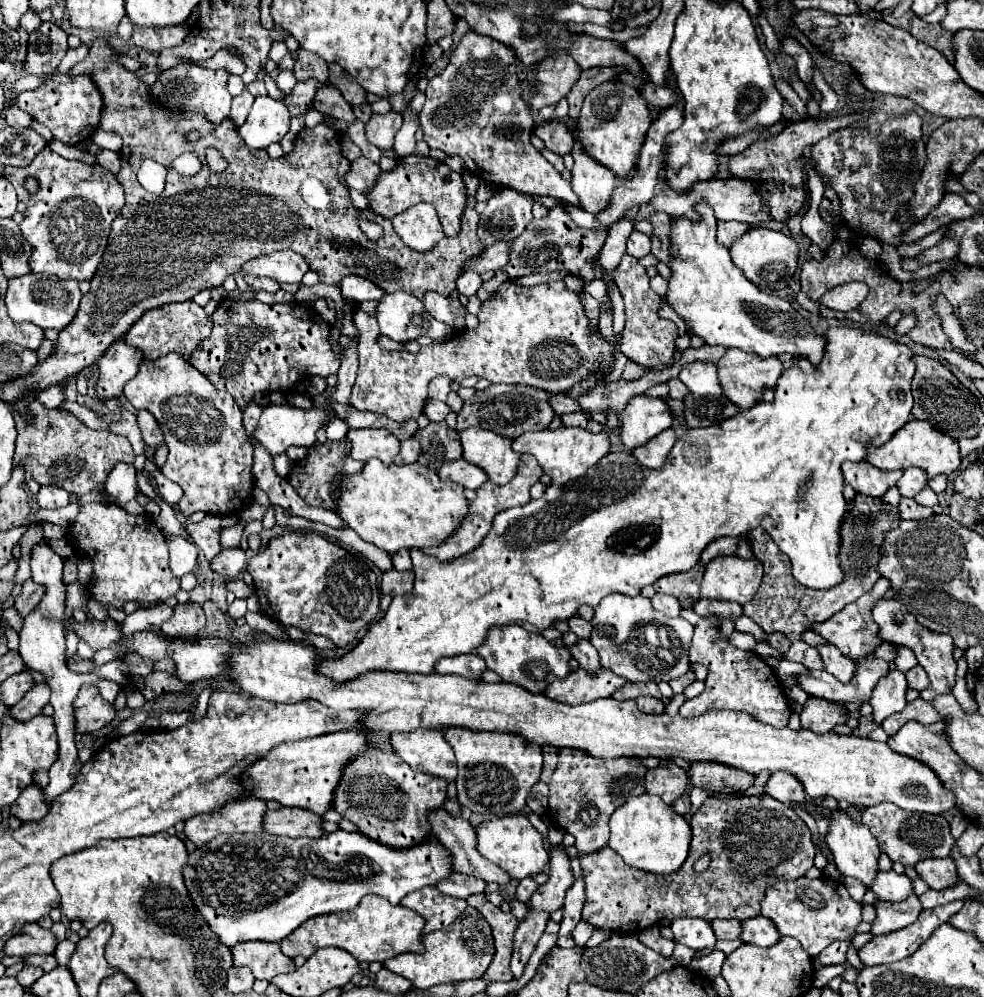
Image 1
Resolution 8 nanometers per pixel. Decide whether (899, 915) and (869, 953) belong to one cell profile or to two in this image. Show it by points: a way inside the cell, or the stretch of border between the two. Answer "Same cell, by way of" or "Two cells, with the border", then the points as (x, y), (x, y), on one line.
Two cells, with the border (874, 936), (897, 931), (897, 929), (903, 929), (903, 927), (912, 925), (924, 910)

